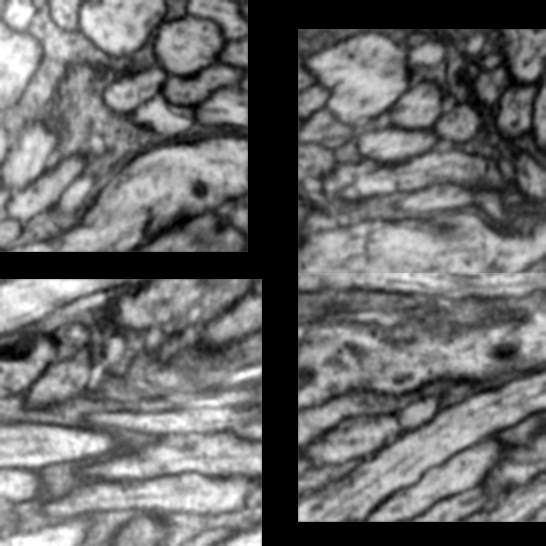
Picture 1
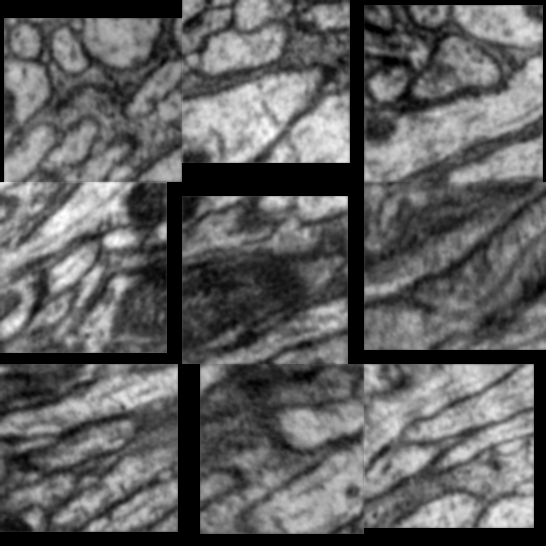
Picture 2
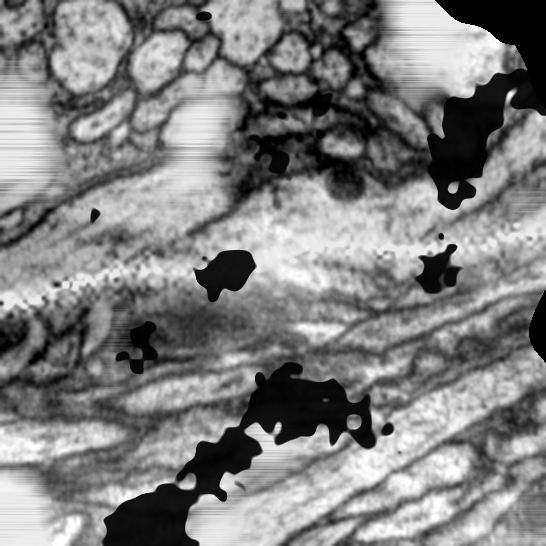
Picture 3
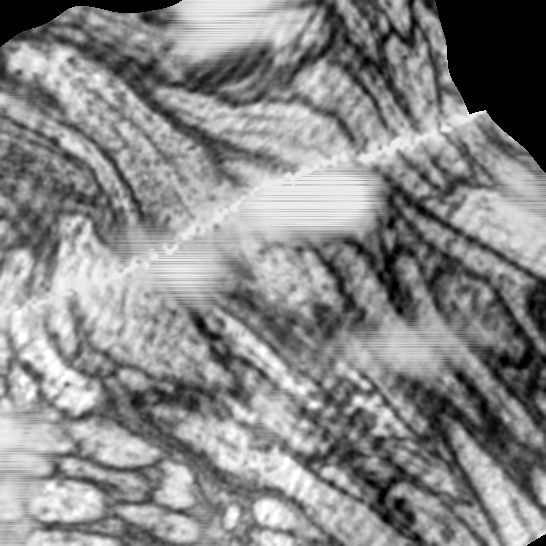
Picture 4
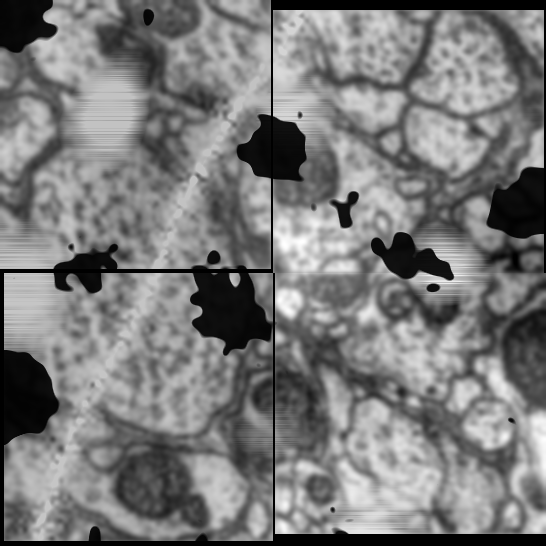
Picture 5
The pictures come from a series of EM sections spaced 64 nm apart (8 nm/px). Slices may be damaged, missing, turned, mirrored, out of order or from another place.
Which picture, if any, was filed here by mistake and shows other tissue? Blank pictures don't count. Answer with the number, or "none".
5

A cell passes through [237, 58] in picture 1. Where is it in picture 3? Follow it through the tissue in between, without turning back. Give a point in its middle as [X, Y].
[199, 58]

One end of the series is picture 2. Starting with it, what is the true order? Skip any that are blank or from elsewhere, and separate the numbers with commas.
2, 3, 1, 4

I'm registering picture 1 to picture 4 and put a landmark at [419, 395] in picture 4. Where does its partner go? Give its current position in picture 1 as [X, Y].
[111, 441]

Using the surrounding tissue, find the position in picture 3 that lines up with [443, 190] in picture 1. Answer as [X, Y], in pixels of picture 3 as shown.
[328, 141]

